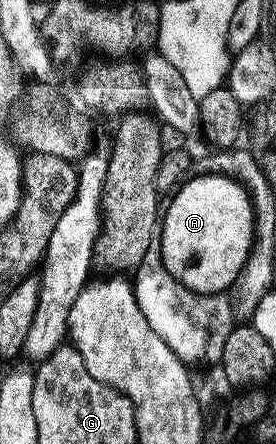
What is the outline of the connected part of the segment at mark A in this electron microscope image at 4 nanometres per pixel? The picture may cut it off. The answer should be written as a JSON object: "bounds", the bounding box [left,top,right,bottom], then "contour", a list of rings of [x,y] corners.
{"bounds":[158,175,255,295],"contour":[[[198,175],[181,183],[178,190],[171,198],[172,197],[173,199],[168,203],[168,208],[166,208],[165,211],[163,208],[162,222],[158,227],[158,249],[162,253],[166,269],[170,269],[170,273],[174,279],[177,279],[177,281],[186,285],[192,291],[199,291],[201,295],[217,295],[225,292],[228,289],[226,287],[230,286],[232,282],[235,284],[237,280],[241,278],[241,272],[245,265],[247,265],[248,255],[252,252],[252,242],[255,237],[255,209],[252,207],[252,198],[249,195],[247,188],[245,188],[239,180],[228,175]]]}

